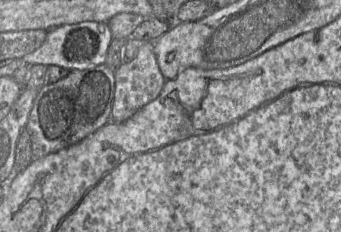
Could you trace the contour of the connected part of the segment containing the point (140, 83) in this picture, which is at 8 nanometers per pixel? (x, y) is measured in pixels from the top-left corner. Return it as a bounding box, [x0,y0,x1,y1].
[111,42,166,123]

